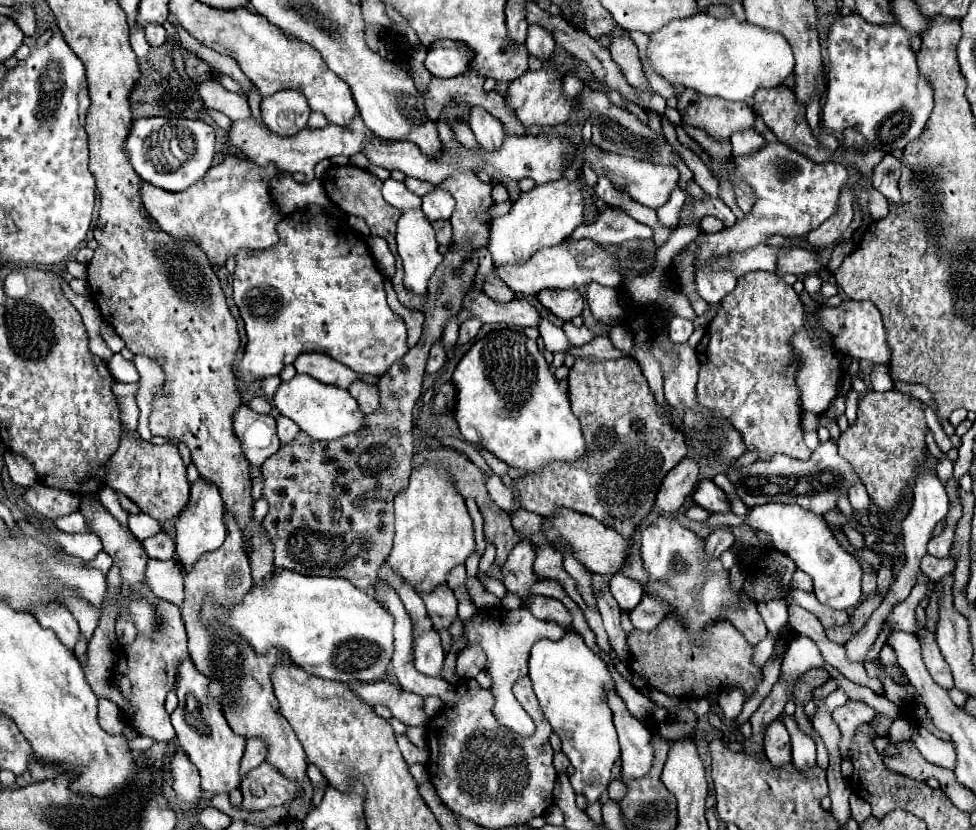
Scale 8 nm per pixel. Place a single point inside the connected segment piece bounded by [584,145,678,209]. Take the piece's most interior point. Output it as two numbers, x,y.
648,184

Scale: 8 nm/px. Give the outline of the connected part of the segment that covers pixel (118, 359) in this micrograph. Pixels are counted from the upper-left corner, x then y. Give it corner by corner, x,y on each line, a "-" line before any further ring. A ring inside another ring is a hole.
116,353
116,355
110,359
108,367
110,367
112,377
114,377
116,381
120,381
120,383
136,383
136,381
138,381
138,371
134,369
132,361
126,361
120,353

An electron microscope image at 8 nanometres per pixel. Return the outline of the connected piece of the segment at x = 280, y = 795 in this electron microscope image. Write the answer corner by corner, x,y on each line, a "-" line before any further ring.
262,763
242,781
242,795
244,809
260,811
290,803
298,795
298,785
292,779
282,777
272,765

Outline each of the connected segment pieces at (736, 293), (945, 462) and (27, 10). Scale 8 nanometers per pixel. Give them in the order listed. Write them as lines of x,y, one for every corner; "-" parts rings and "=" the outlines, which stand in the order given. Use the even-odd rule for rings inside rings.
752,271
738,279
738,285
732,293
722,299
722,305
706,327
702,341
696,347
700,359
700,379
698,379
698,403
724,415
744,437
744,443
750,449
760,451
760,459
768,459
774,453
786,453
794,459
810,459
812,451
802,441
800,427
800,403
794,375
798,369
798,359
792,353
790,337
804,327
806,313
798,293
792,285
786,285
778,279
776,273
=
940,455
940,457
938,457
936,473
938,473
938,477
942,479
942,483
946,483
946,479
952,475
952,465
954,465
954,461
950,461
946,455
=
24,5
24,7
14,7
16,9
16,15
14,15
14,21
20,25
20,29
24,31
24,35
34,35
34,27
36,27
36,15
34,15
34,9
30,5

